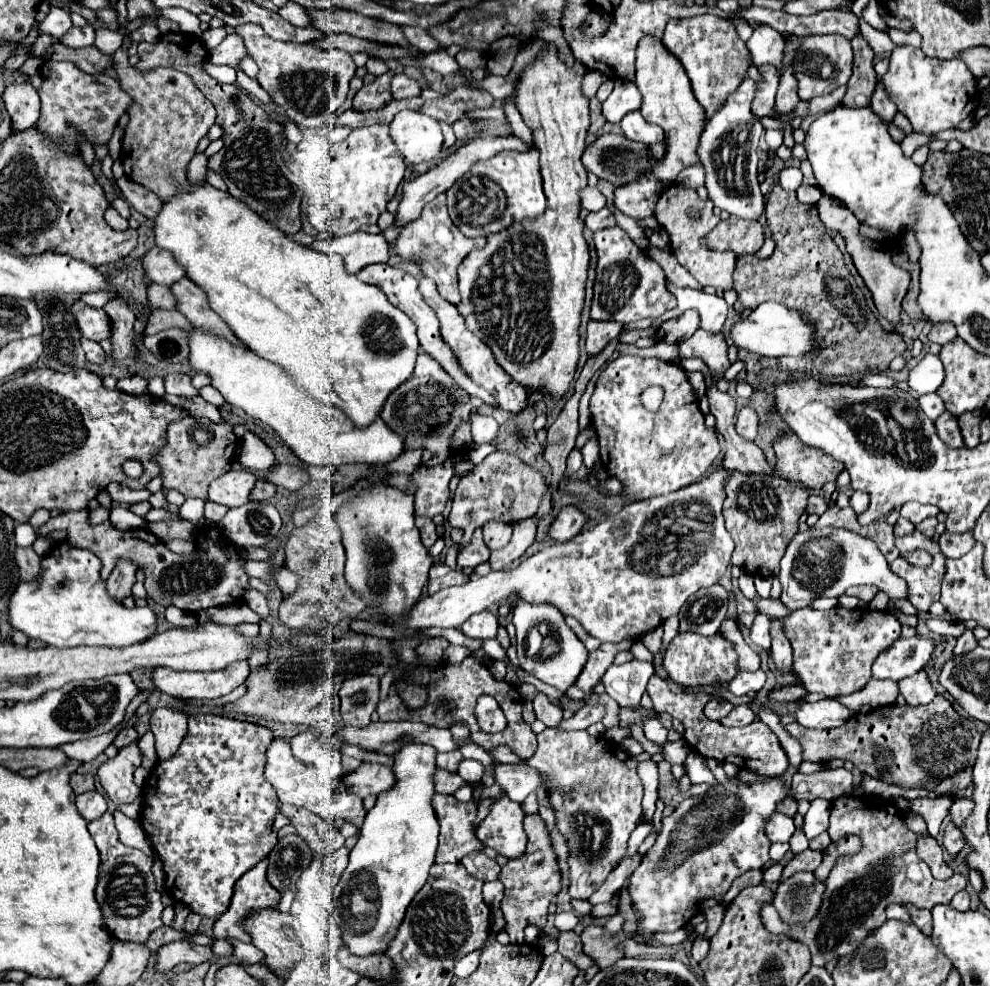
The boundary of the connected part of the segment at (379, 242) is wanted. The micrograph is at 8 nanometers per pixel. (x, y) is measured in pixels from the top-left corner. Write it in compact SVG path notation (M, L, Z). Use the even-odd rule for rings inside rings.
M357 231L341 237L335 235L327 241L313 241L309 247L319 253L341 255L345 271L351 271L351 273L357 273L361 271L361 267L367 267L373 263L387 263L387 259L391 257L391 247L381 233L369 235L369 233Z

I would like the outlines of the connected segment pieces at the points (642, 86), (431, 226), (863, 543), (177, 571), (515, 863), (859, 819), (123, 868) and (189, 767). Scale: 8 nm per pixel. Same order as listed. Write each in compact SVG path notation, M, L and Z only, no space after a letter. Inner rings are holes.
M641 39L641 43L637 45L637 79L635 79L635 83L643 95L641 115L645 117L645 121L663 127L665 139L667 139L667 155L661 163L657 163L653 167L653 175L659 181L673 183L681 169L699 163L695 149L699 145L699 137L707 123L705 111L697 103L695 95L691 91L691 83L689 83L689 77L681 65L681 61L663 47L661 39Z
M445 193L437 195L431 203L427 203L419 219L401 227L399 239L397 239L397 255L401 255L407 261L419 261L419 271L425 277L433 279L441 297L453 305L461 301L457 291L457 267L465 259L465 255L469 255L469 251L481 249L481 247L485 247L485 237L469 239L453 225L453 221L447 215Z
M837 527L807 529L797 533L781 559L779 581L783 587L781 601L791 611L805 609L813 599L819 597L841 597L849 587L855 585L875 585L885 591L889 599L907 599L905 581L893 575L889 563L875 543L867 537Z
M89 509L81 511L67 511L57 517L51 517L43 527L37 529L39 535L46 535L53 531L65 530L69 533L69 543L93 551L101 563L101 577L107 579L115 567L117 559L129 559L137 563L139 569L145 573L145 591L155 603L169 607L175 605L183 611L195 613L199 609L207 609L213 605L233 605L241 603L245 593L249 591L249 577L243 569L245 557L241 551L221 535L221 529L215 527L201 527L195 531L195 553L191 555L177 555L171 553L161 539L157 539L147 529L129 529L119 531L109 521L91 525L89 523Z
M525 815L525 833L527 833L527 849L519 859L509 859L505 867L501 867L499 881L505 885L505 897L501 901L501 911L505 917L535 917L537 927L545 927L547 923L547 907L553 893L561 891L561 871L557 865L557 853L553 853L551 835L547 831L545 821L539 815Z
M845 795L833 801L831 823L827 829L831 841L839 841L847 835L861 839L861 851L857 855L839 857L829 877L825 879L825 897L813 921L801 923L801 927L789 927L773 905L763 907L763 925L773 933L787 933L811 949L813 965L825 967L829 961L839 961L855 953L861 939L885 923L885 909L891 903L909 903L913 907L931 909L939 903L949 903L957 891L967 887L967 877L955 873L947 881L939 881L931 875L927 863L923 863L913 847L913 831L903 825L903 813L891 801L881 797L855 797Z
M105 813L101 819L89 823L89 833L101 853L97 903L105 915L107 929L113 937L123 941L147 941L149 935L163 925L161 913L165 909L151 873L153 859L149 859L143 851L131 849L119 841L111 813Z
M191 715L189 729L177 753L171 759L157 761L141 787L143 811L141 827L145 829L157 857L163 861L165 891L173 901L185 903L195 913L219 917L227 911L235 881L253 869L277 845L273 819L277 813L277 793L265 779L265 751L273 741L273 731L223 715Z

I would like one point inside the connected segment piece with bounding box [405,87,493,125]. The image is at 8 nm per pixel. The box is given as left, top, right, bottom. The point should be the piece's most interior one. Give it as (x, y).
(451, 107)

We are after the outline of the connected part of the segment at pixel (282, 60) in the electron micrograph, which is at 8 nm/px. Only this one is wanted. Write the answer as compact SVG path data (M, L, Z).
M241 25L235 27L247 45L247 53L259 67L257 81L271 95L275 103L279 103L291 121L299 127L319 127L327 121L327 117L343 105L349 81L355 75L355 63L349 53L337 49L319 49L301 43L283 43L271 39L259 25Z

